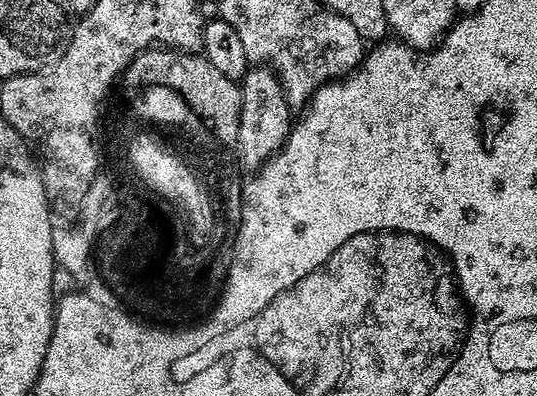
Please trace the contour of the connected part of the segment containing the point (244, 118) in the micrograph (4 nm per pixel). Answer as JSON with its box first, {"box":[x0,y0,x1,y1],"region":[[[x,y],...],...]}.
{"box":[235,65,294,165],"region":[[[263,65],[249,66],[244,78],[239,80],[242,109],[240,124],[235,138],[240,142],[238,152],[244,156],[247,164],[262,165],[266,160],[280,152],[284,142],[288,140],[288,132],[294,122],[290,114],[288,101],[278,78],[270,67]]]}

